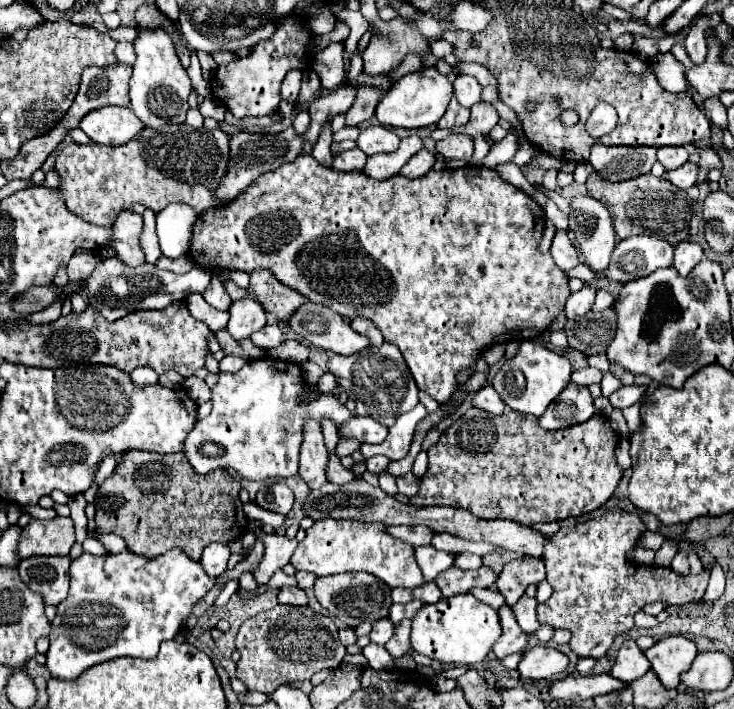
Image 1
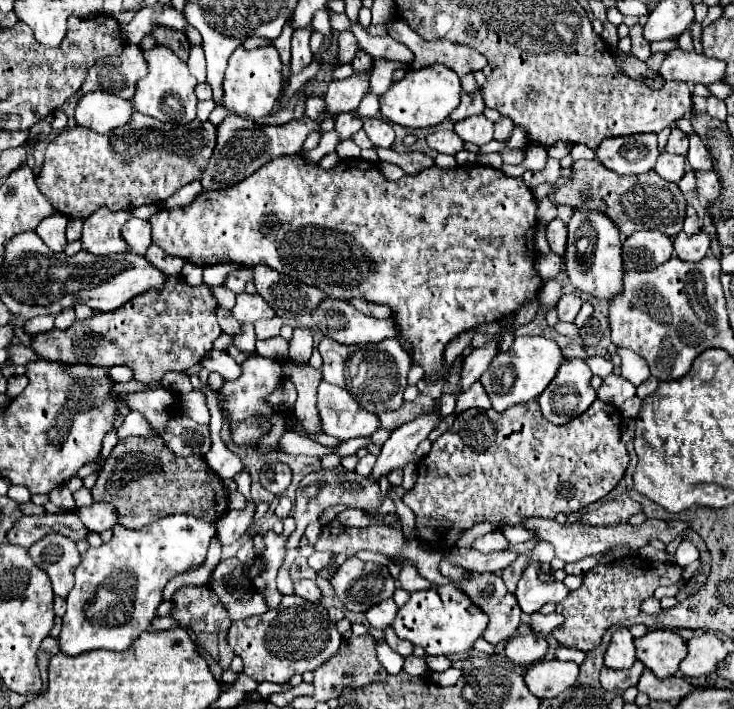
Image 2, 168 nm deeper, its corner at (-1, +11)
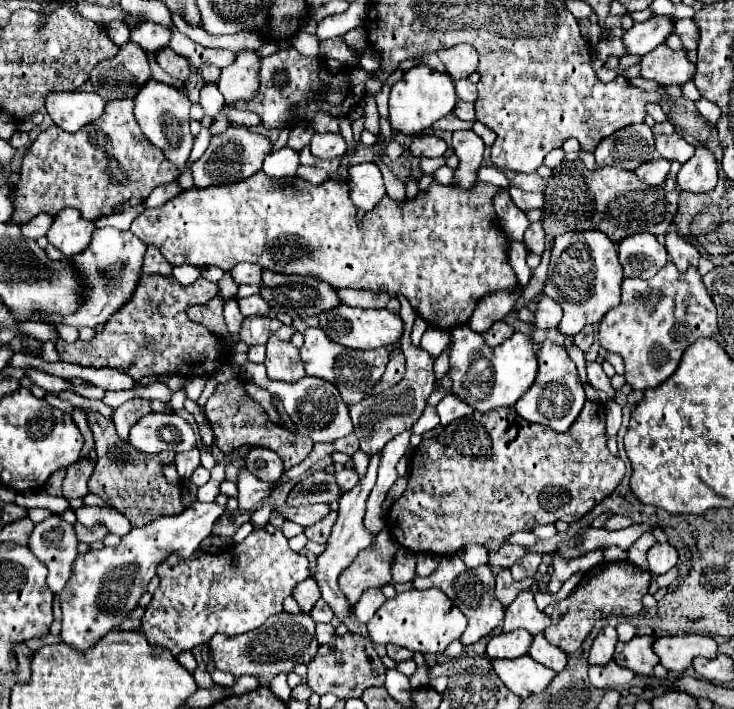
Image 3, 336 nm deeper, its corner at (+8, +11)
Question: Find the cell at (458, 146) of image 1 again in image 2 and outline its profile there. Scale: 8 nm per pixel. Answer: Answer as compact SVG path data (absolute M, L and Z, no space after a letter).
M434 131L426 137L426 141L432 149L448 155L456 155L464 149L464 141L454 131Z

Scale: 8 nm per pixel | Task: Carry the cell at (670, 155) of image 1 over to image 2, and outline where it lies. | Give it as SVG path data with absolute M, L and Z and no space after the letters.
M674 127L674 129L672 129L672 133L670 133L670 139L668 139L668 145L666 145L666 149L664 149L664 151L686 155L686 153L688 153L688 135Z

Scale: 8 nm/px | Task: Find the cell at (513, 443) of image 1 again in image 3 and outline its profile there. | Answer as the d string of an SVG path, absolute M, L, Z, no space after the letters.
M587 401L581 415L577 417L577 421L571 425L569 431L565 433L555 433L553 429L549 427L543 427L543 425L535 425L535 423L529 423L521 417L517 417L515 409L509 407L501 407L501 409L495 409L495 411L487 411L487 413L471 413L469 417L463 417L463 419L457 419L453 423L449 423L437 437L437 443L435 439L423 439L421 445L415 449L413 457L411 457L411 473L409 473L409 483L407 483L407 489L405 493L391 505L391 511L387 513L387 527L389 527L389 533L393 533L395 541L413 551L413 553L435 553L435 555L453 555L457 553L461 547L469 545L469 543L477 543L477 545L483 545L489 553L495 553L509 535L517 533L517 531L531 531L533 527L537 525L547 525L547 523L555 523L555 521L567 521L567 523L573 523L573 521L579 521L583 519L597 503L601 503L605 497L609 497L621 483L625 475L625 463L611 455L609 449L607 449L607 439L605 439L605 413L603 413L603 407L601 403L595 403L595 401Z

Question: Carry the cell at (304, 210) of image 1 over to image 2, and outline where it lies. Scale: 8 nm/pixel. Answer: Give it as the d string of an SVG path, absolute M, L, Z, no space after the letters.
M302 153L290 155L290 157L276 157L274 161L266 163L262 169L246 177L246 181L240 181L238 185L232 185L230 189L218 189L218 191L202 191L196 201L184 209L162 209L156 215L150 217L152 223L152 241L162 247L170 255L184 257L186 261L194 265L216 265L216 263L238 263L238 265L258 265L264 263L278 273L284 273L292 279L298 279L302 283L314 285L328 293L334 299L366 299L370 303L388 305L392 309L392 317L396 323L396 329L404 341L412 345L412 361L424 369L424 375L436 375L442 369L444 363L444 349L446 345L460 333L470 331L474 327L500 321L508 315L514 315L522 309L528 301L532 301L538 291L542 289L542 277L538 275L534 261L538 257L538 251L534 249L534 231L536 231L536 211L538 203L534 193L526 187L522 177L508 177L500 169L494 169L490 165L458 165L452 169L442 167L428 167L416 175L404 175L400 181L390 181L382 175L382 171L364 159L350 159L340 161L334 169L322 169L316 163L310 163Z

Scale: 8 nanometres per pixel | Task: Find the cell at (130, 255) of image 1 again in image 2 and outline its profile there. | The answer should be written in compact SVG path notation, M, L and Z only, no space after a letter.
M98 209L92 217L84 221L82 231L82 247L84 251L98 253L98 255L112 255L128 251L128 243L122 237L122 225L132 217L128 209L110 211Z

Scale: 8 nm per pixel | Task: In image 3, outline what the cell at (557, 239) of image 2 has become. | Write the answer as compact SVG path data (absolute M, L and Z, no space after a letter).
M531 223L523 235L523 243L527 247L529 253L535 253L535 255L541 255L543 253L543 247L545 247L545 233L543 233L543 227L541 223Z

